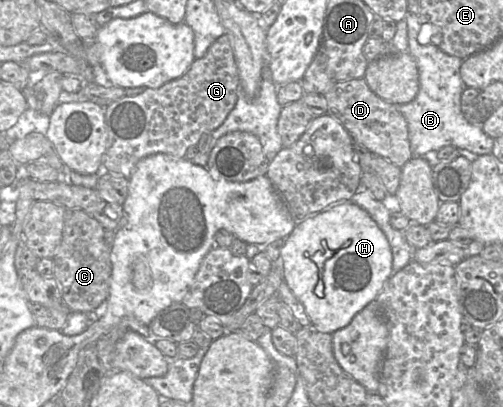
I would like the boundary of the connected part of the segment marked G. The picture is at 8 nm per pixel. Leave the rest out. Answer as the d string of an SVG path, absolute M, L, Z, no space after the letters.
M225 33L212 43L203 57L195 59L180 78L159 88L146 88L139 95L124 96L103 107L107 128L107 148L102 168L129 180L137 164L151 155L162 153L175 158L185 158L190 146L196 145L203 134L210 134L224 122L238 100L239 90L240 77L233 52L232 36Z

